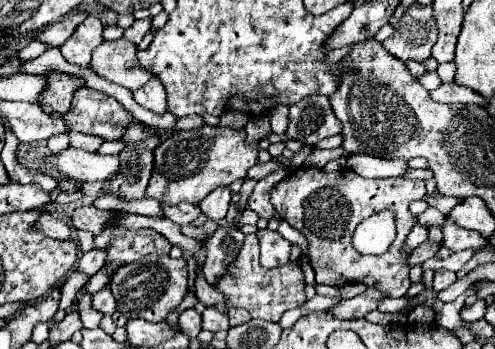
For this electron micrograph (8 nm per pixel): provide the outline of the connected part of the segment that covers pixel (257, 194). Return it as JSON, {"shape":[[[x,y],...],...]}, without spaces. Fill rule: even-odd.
{"shape":[[[282,168],[282,170],[274,172],[274,174],[258,180],[254,192],[252,192],[250,198],[248,198],[248,206],[250,206],[260,218],[266,218],[266,220],[268,220],[268,218],[272,218],[272,214],[274,214],[276,218],[280,218],[280,216],[276,214],[274,206],[270,204],[270,192],[272,192],[272,186],[276,186],[276,182],[280,182],[284,176],[286,176],[286,170]]]}

